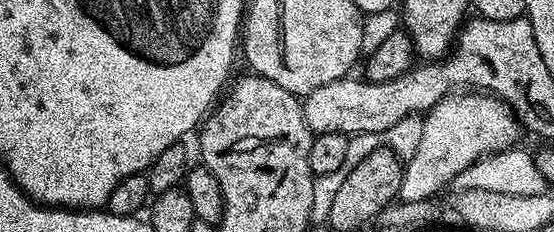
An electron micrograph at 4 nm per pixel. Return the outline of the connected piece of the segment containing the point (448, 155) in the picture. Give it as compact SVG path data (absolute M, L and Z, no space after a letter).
M454 92L447 95L424 115L421 126L422 135L418 150L404 163L401 172L399 198L403 202L424 202L432 199L436 190L443 189L447 184L449 186L469 165L475 164L489 154L516 147L519 142L517 141L519 123L513 114L513 109L500 98L484 92Z

